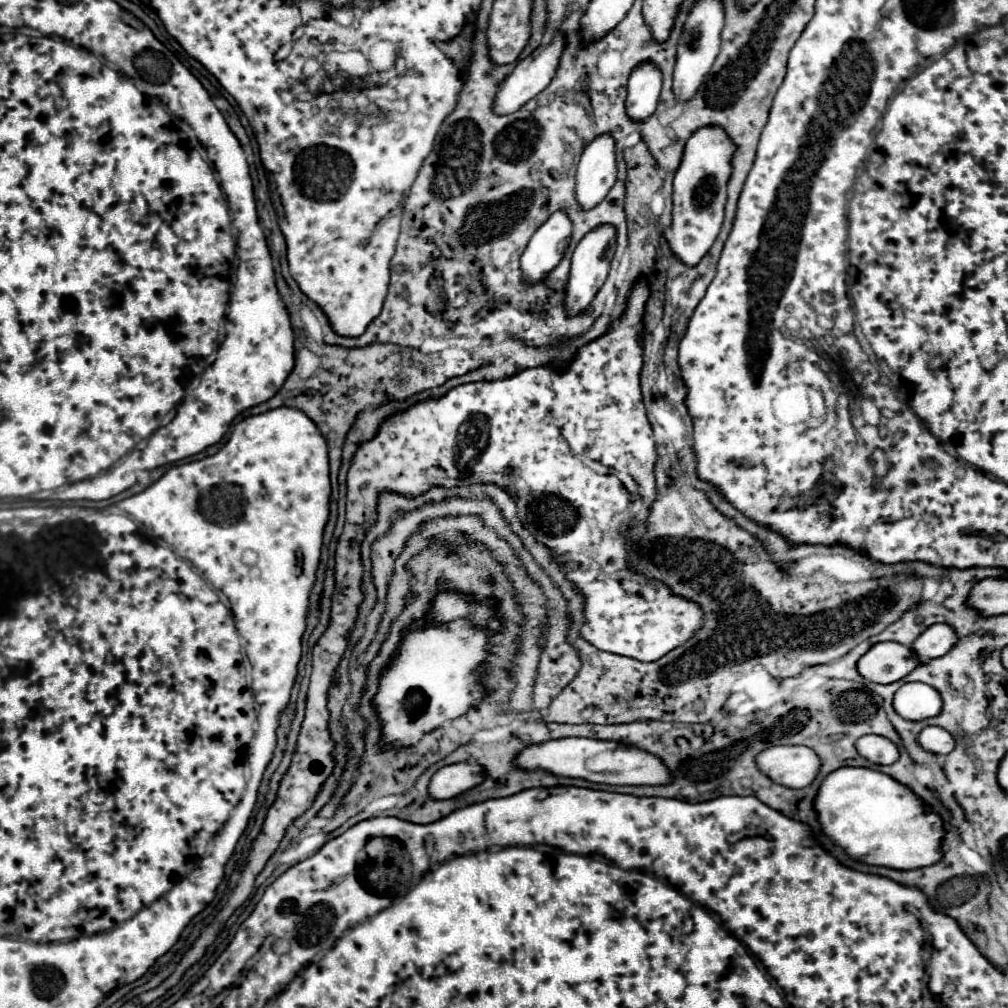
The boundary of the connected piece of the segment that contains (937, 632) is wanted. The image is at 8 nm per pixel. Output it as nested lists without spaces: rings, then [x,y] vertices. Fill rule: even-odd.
[[[933,624],[913,642],[913,650],[921,660],[943,656],[953,646],[955,646],[955,632],[951,632],[949,624]]]

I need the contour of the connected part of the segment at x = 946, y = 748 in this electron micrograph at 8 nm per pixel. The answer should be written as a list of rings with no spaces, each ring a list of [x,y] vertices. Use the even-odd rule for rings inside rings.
[[[927,726],[919,734],[919,744],[933,754],[949,754],[955,748],[955,738],[939,726]]]

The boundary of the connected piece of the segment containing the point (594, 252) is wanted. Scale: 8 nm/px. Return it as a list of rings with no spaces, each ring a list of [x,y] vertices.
[[[601,224],[599,228],[593,228],[583,240],[577,244],[573,252],[573,262],[571,262],[571,274],[569,274],[569,284],[565,290],[565,304],[569,314],[579,314],[583,312],[589,302],[595,298],[599,288],[605,284],[607,274],[609,274],[609,264],[615,256],[615,244],[617,244],[617,232],[611,228],[611,224]]]

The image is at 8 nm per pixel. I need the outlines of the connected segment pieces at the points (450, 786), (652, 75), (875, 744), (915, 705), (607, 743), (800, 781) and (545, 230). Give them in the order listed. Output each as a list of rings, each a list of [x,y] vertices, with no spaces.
[[[475,764],[443,766],[429,784],[429,796],[435,800],[455,798],[479,784],[479,768]]]
[[[649,60],[647,64],[639,64],[639,68],[633,68],[629,76],[629,96],[625,102],[627,114],[633,120],[645,120],[655,112],[661,92],[661,80],[663,74]]]
[[[875,734],[861,736],[855,746],[859,754],[873,764],[893,764],[899,758],[897,744],[893,744],[883,736],[875,736]]]
[[[909,682],[897,690],[893,708],[907,720],[925,720],[941,712],[943,698],[929,684]]]
[[[561,738],[549,740],[543,744],[535,744],[525,748],[515,764],[525,770],[543,768],[557,776],[571,776],[583,778],[589,782],[599,784],[613,784],[613,786],[659,786],[671,782],[671,772],[667,772],[667,764],[659,760],[659,756],[651,756],[639,748],[631,748],[627,744],[615,744],[611,740],[589,740],[589,738]]]
[[[773,746],[757,756],[757,766],[781,786],[807,788],[817,778],[821,760],[807,746]]]
[[[559,208],[553,212],[531,236],[523,256],[521,270],[527,282],[543,280],[543,276],[553,270],[565,254],[565,248],[571,238],[571,220],[567,212]]]

